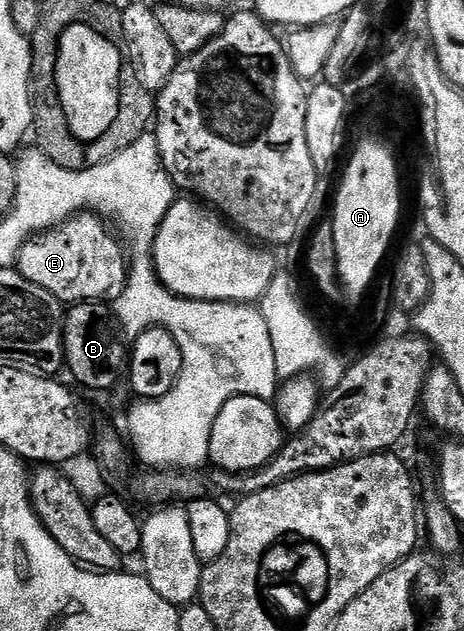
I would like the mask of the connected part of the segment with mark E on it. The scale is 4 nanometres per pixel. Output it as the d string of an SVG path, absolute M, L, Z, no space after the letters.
M94 213L73 215L58 227L31 236L21 249L17 270L25 281L41 285L41 289L53 293L64 305L113 301L127 284L129 255L109 227L107 232L106 226Z

